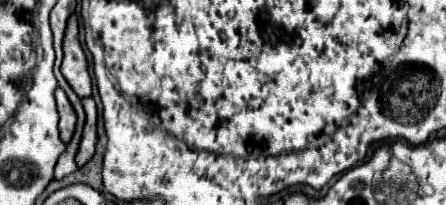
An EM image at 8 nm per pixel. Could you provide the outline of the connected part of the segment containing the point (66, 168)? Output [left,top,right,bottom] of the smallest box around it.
[55,140,79,180]

